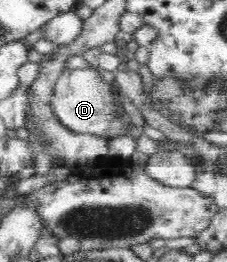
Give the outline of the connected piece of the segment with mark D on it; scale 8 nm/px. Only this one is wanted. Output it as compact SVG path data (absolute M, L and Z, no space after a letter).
M95 68L65 70L53 90L51 107L59 121L76 134L91 134L108 140L117 137L131 125L126 115L124 120L113 121L114 96L111 86L98 75Z

